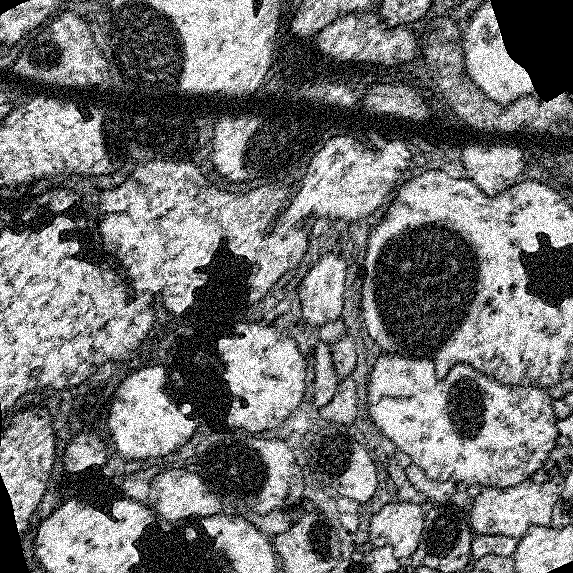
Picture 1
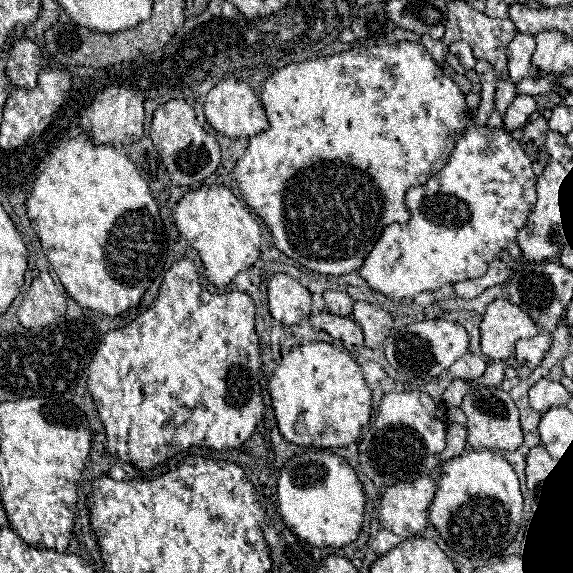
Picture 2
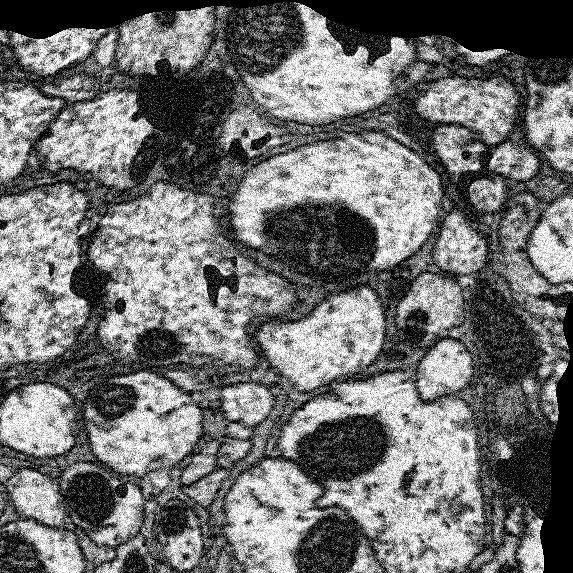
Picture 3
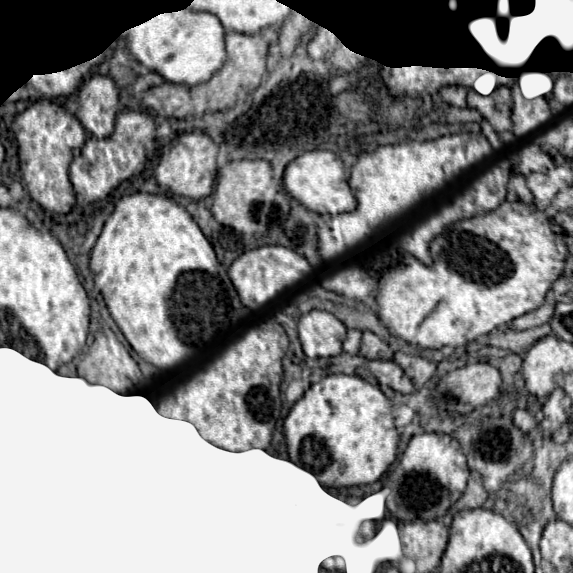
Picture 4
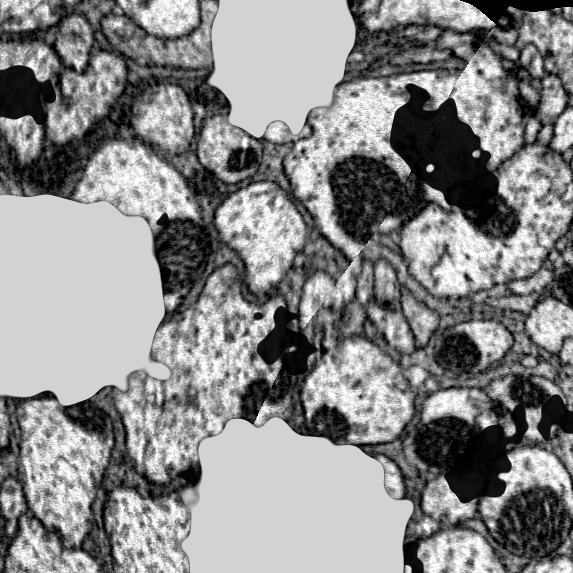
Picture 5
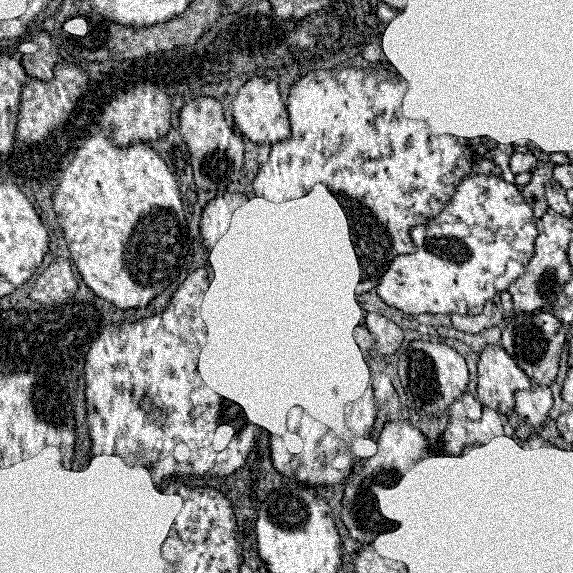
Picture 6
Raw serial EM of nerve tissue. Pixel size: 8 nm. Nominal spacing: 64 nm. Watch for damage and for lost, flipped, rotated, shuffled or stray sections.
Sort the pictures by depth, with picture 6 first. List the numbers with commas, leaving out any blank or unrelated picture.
6, 2, 1, 5, 3, 4

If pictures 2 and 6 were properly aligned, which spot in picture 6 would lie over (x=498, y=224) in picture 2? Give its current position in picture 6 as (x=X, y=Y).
(x=495, y=265)

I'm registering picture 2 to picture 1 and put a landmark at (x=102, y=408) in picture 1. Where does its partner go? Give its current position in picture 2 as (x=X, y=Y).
(x=300, y=544)

